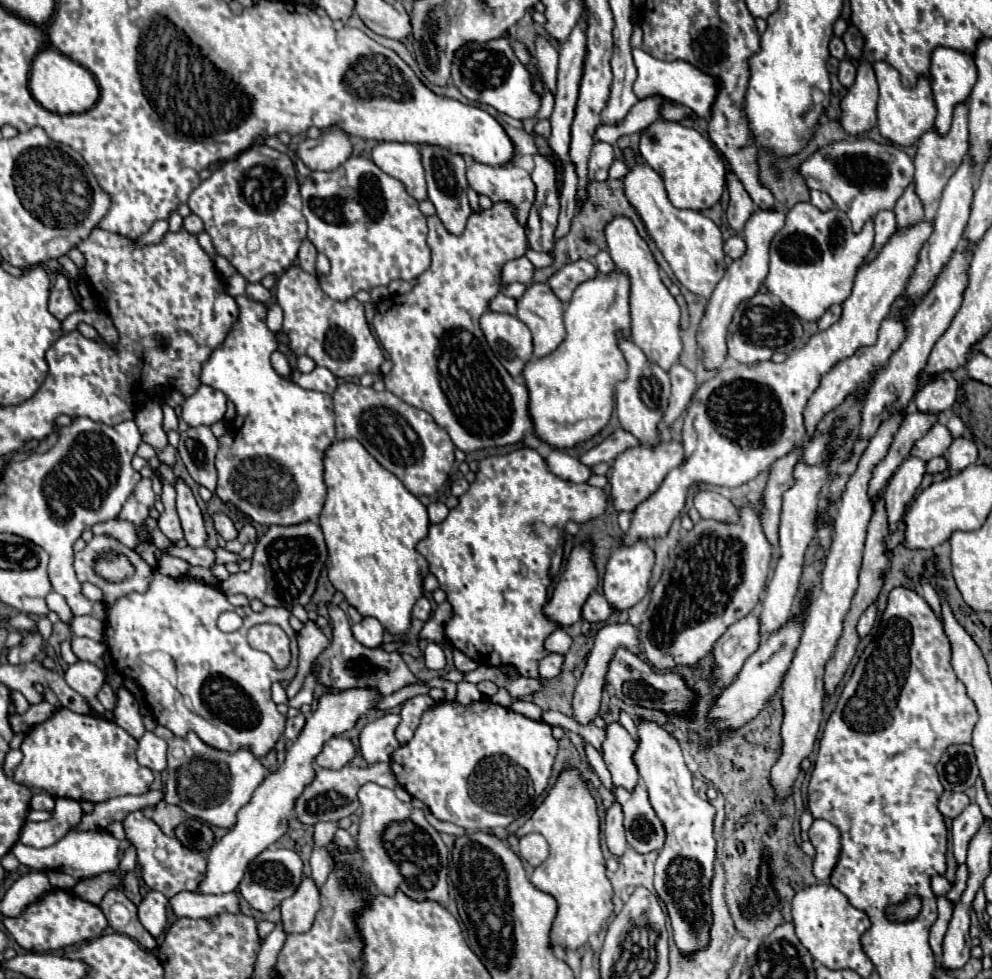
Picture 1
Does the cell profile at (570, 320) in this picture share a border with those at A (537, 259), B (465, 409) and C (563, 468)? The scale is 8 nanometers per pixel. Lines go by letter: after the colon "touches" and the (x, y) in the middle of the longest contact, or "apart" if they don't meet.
A: apart
B: touches (528, 405)
C: touches (558, 448)

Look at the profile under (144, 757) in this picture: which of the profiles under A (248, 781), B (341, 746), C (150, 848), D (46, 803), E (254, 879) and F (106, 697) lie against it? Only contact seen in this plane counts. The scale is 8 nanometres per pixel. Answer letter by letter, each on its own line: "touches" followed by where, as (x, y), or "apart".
A: touches (166, 749)
B: apart
C: apart
D: apart
E: apart
F: apart

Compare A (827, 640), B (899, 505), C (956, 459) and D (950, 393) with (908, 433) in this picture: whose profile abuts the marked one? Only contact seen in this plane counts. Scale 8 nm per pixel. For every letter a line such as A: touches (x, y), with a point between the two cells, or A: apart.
A: touches (885, 455)
B: touches (896, 469)
C: apart
D: touches (925, 413)

